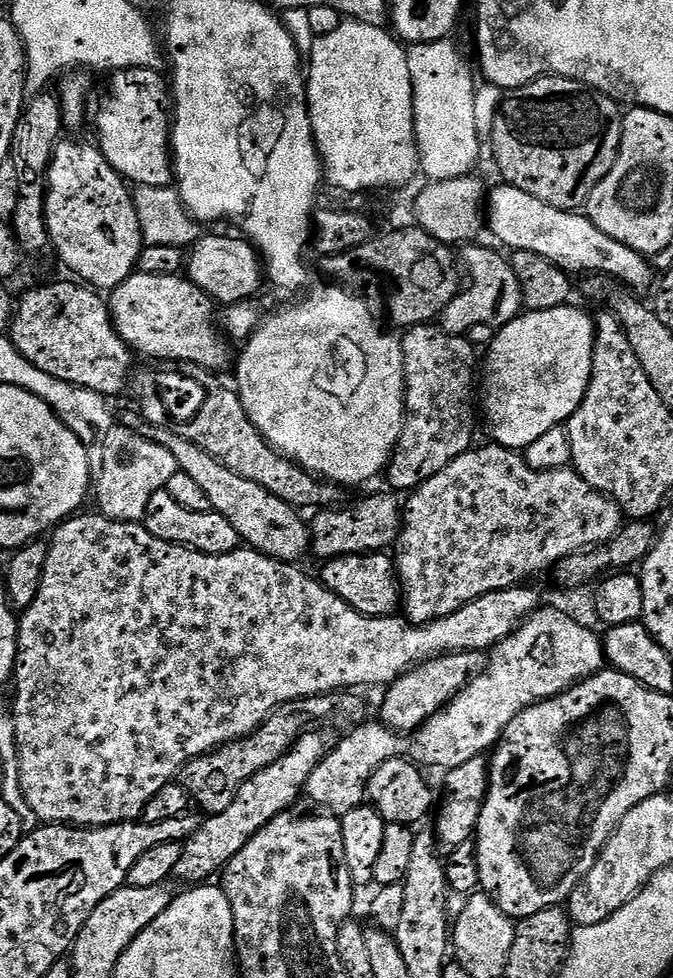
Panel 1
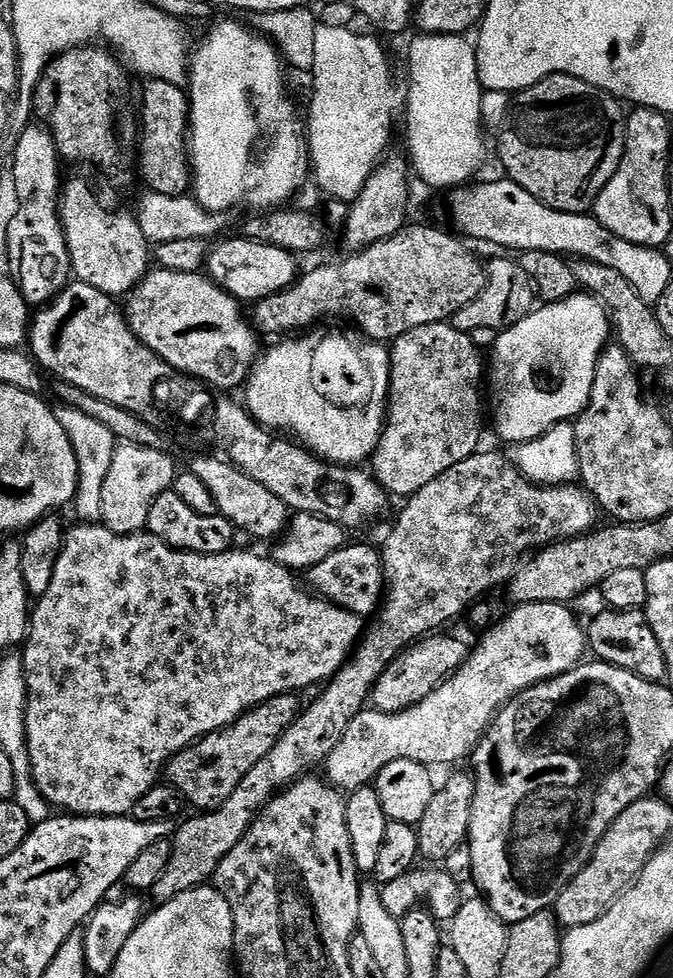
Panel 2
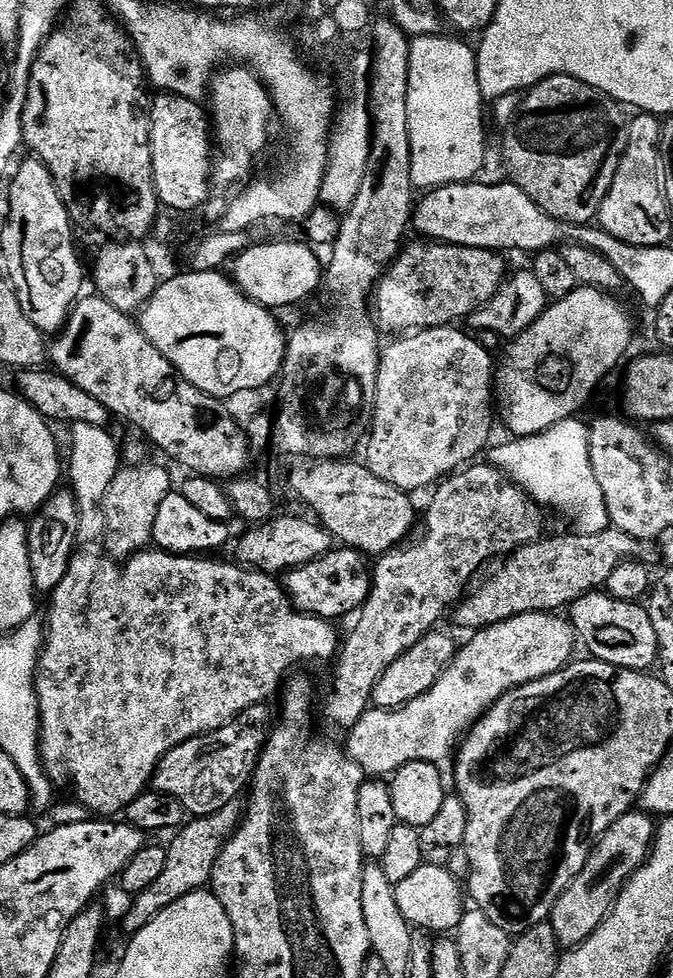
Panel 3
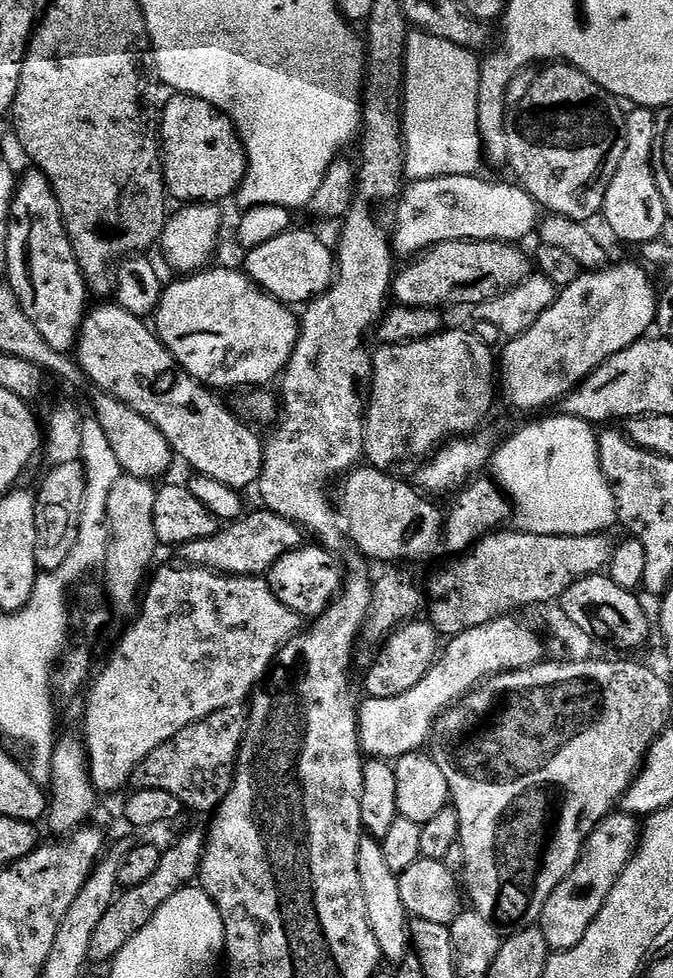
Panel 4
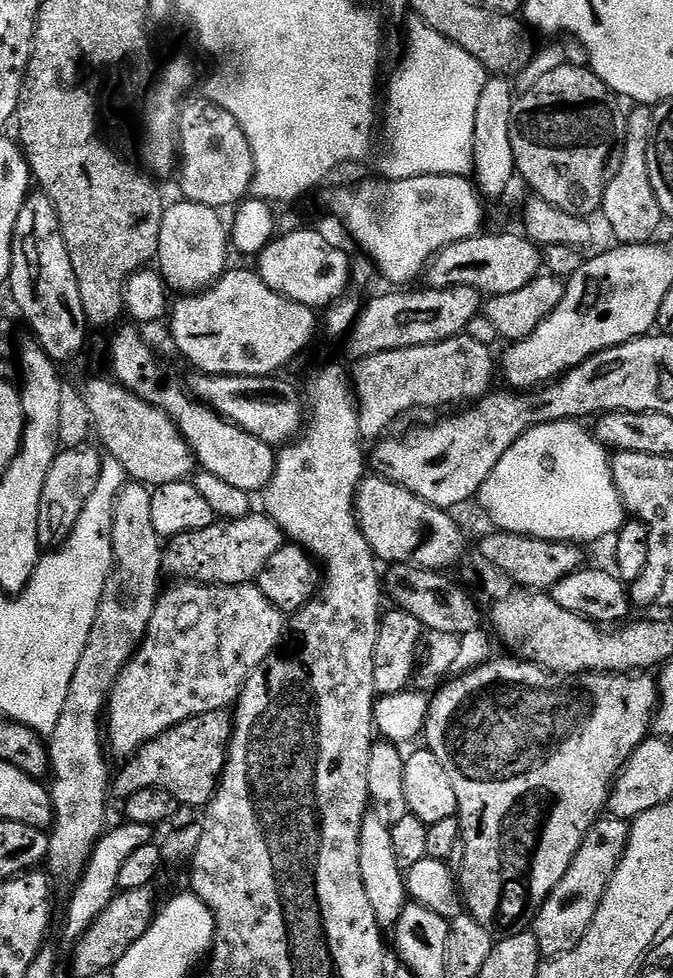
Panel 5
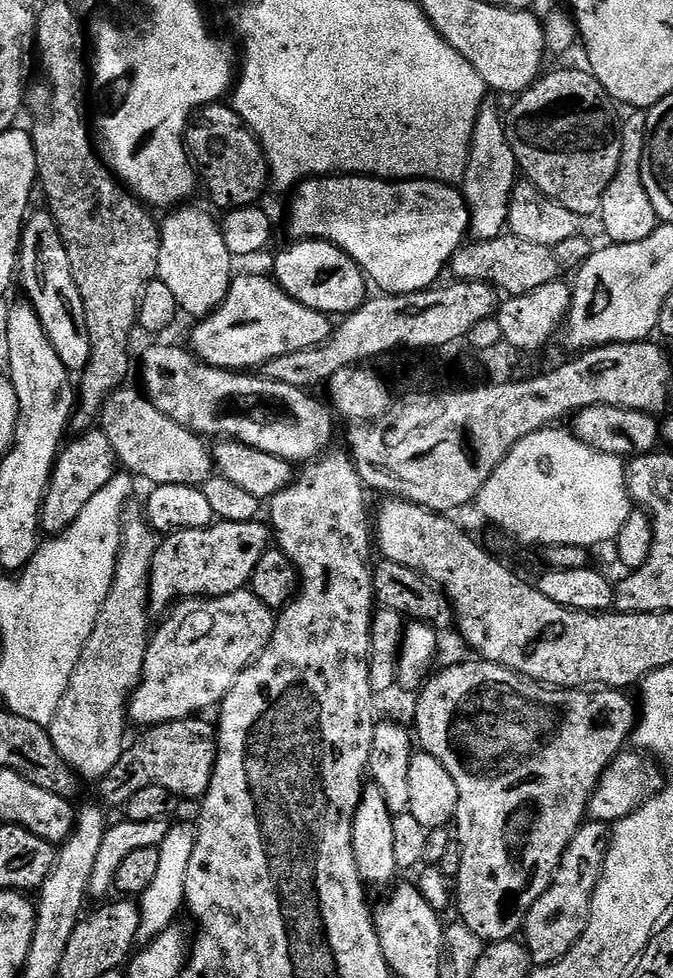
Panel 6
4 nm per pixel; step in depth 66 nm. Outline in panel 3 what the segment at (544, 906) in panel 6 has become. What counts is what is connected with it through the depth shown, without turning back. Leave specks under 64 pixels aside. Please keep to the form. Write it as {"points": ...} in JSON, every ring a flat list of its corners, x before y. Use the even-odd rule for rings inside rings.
{"points":[[643,810,622,814,607,830,599,833,600,841,591,845,586,864,550,904,550,923,556,943,571,950,586,939,607,918,621,888,647,860,654,839,654,820]]}

